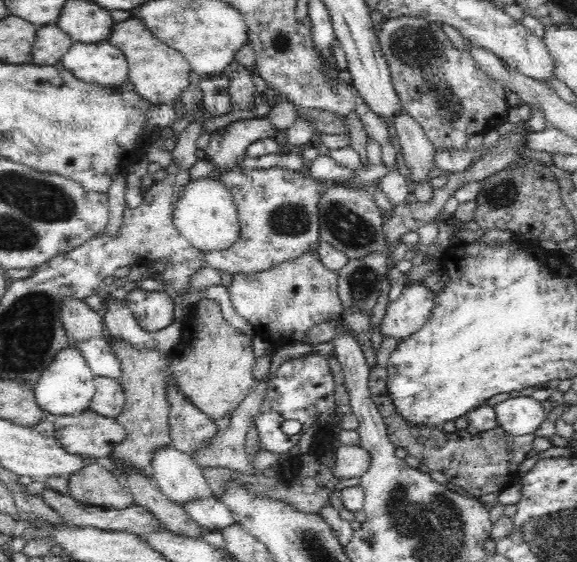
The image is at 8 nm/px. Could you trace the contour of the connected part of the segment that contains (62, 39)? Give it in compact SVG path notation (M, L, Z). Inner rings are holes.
M57 23L38 28L31 62L42 67L60 65L73 44L68 34L62 32Z

